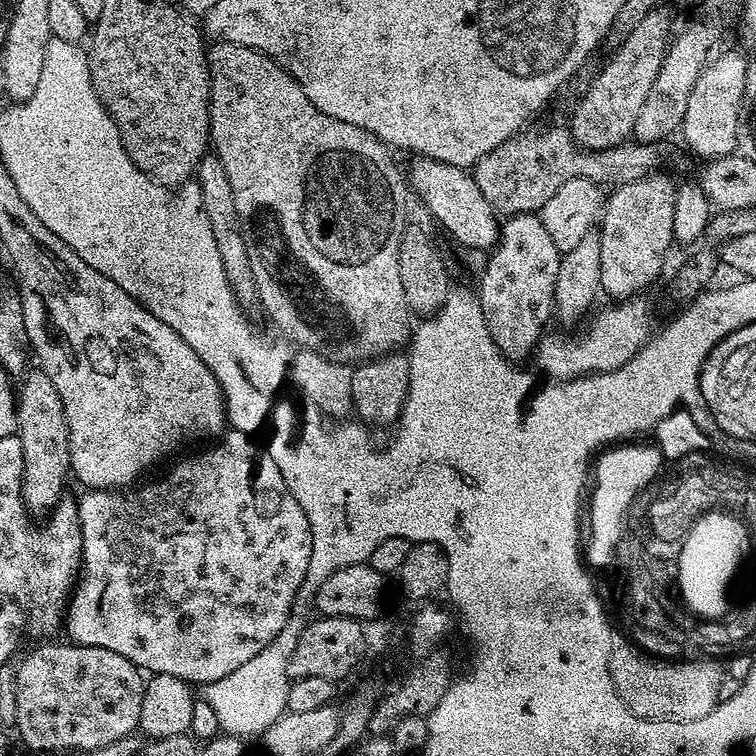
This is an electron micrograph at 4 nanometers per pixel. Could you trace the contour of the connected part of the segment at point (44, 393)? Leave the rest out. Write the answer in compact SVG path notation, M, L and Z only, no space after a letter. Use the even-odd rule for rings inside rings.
M39 366L25 371L19 381L16 399L16 432L22 442L24 507L33 515L42 513L45 515L61 500L64 483L70 480L72 463L68 445L68 423L66 414L62 410L62 398L58 398L58 390L54 390L54 382L50 382L48 375Z

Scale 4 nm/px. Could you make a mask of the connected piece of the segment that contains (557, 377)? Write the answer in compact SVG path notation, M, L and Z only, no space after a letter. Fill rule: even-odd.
M644 298L608 302L605 308L599 308L595 309L594 315L583 325L584 332L578 333L577 336L549 331L540 337L534 361L536 360L537 366L548 375L549 381L579 380L582 376L597 372L618 370L618 366L626 366L626 362L630 362L634 354L638 354L640 347L652 339L652 308Z

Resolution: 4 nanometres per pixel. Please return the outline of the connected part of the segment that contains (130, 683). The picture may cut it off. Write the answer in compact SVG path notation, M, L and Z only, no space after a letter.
M75 642L63 643L44 644L41 648L34 649L24 661L19 661L17 718L14 728L16 732L20 731L25 746L36 752L87 754L133 735L140 726L142 694L146 683L141 669L122 658L122 654L114 654L114 650Z

